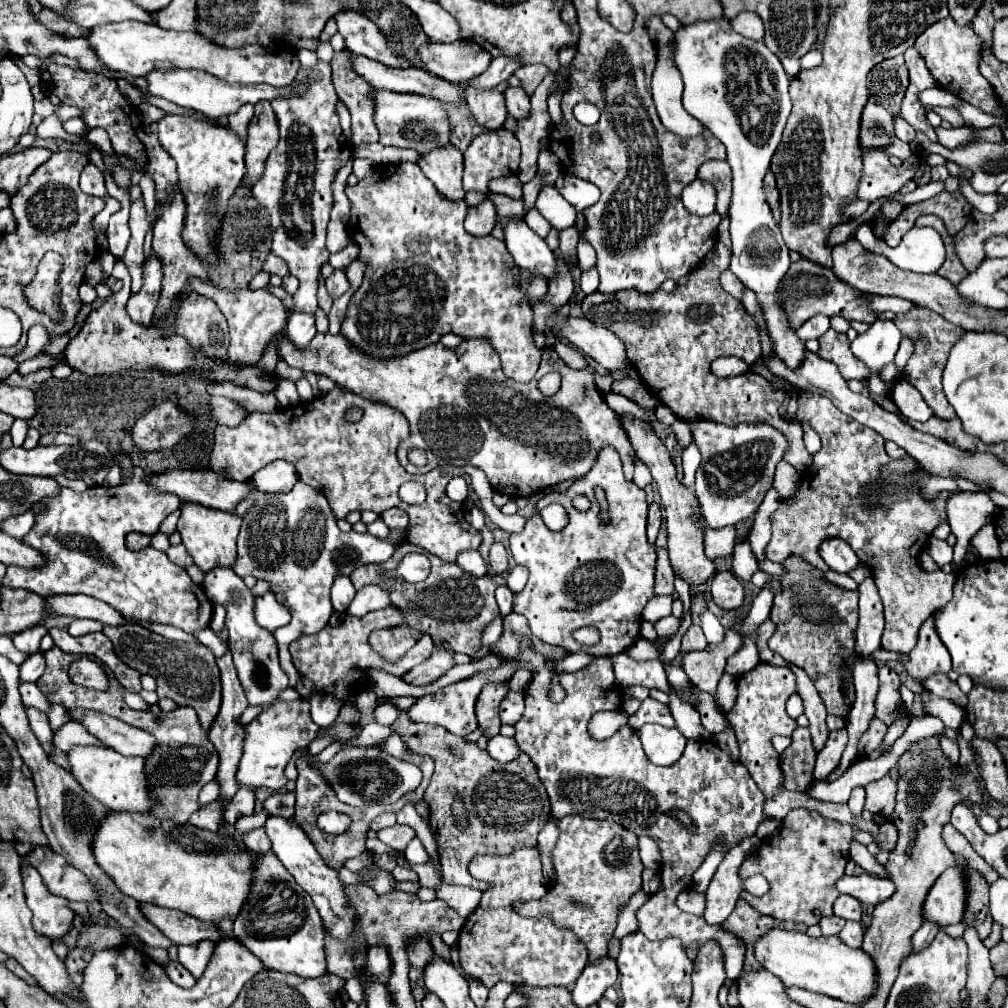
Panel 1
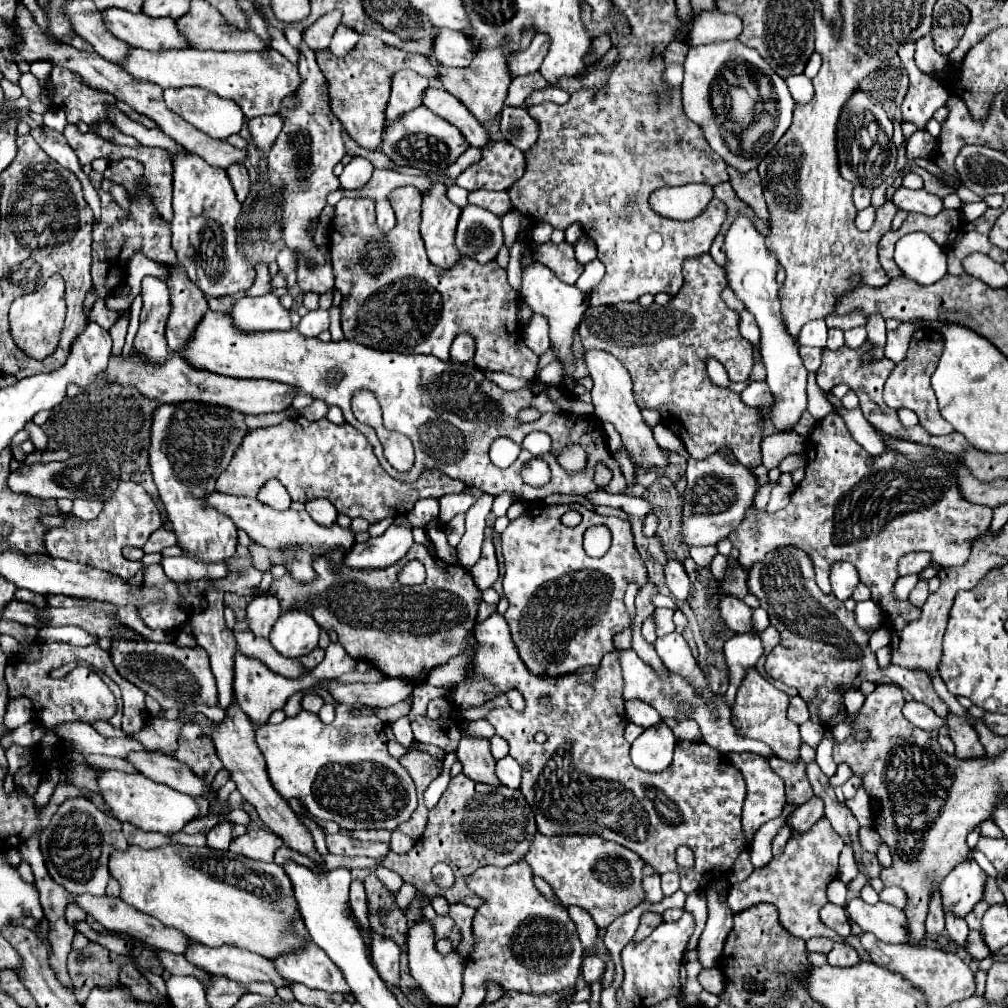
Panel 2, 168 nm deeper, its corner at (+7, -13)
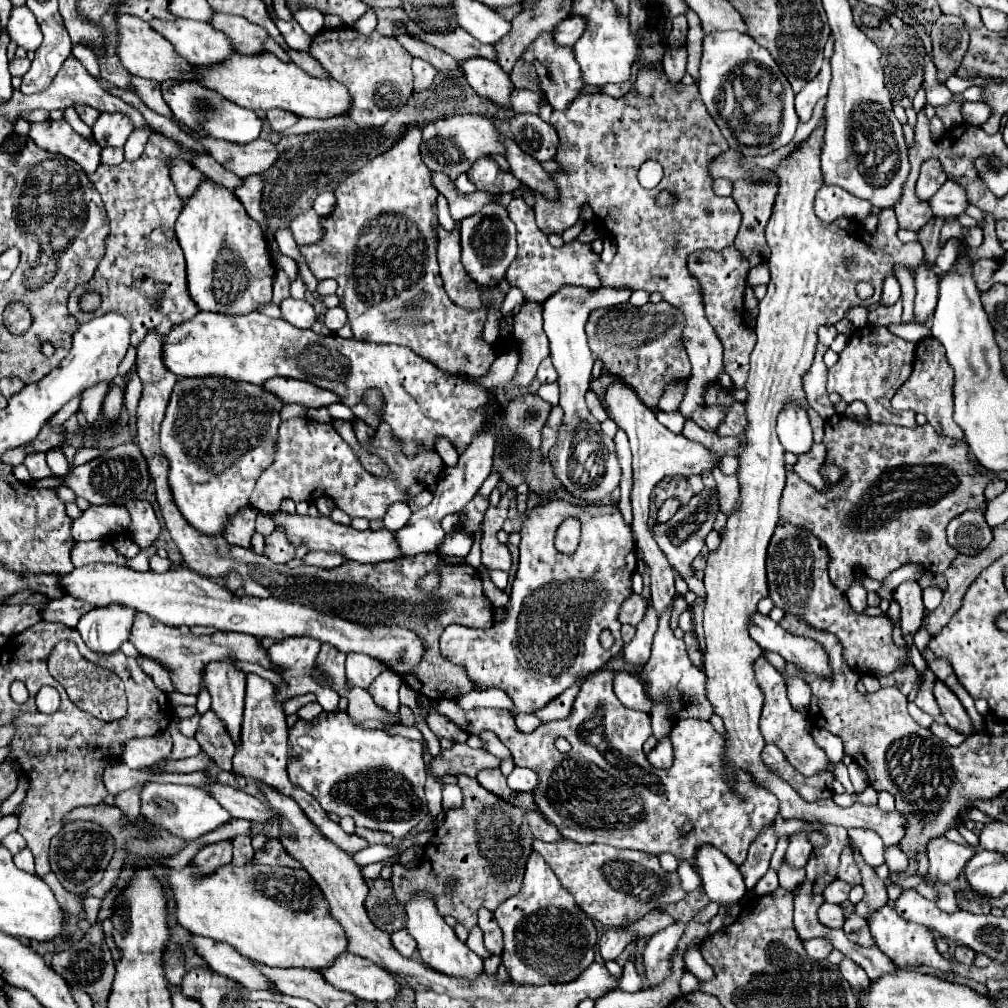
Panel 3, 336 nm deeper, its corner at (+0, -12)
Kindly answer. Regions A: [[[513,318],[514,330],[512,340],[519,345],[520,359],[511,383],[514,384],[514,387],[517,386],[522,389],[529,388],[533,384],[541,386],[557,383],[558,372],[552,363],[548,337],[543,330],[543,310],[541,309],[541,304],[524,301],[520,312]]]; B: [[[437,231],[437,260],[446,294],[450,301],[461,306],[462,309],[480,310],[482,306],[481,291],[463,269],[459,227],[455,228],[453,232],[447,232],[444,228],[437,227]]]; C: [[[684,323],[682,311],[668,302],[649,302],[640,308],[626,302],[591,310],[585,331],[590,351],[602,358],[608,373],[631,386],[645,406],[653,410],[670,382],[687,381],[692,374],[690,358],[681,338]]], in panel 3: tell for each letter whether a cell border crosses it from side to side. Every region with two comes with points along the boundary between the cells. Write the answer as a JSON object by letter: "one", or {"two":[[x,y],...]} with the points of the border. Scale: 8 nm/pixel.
{"A":{"two":[[550,357],[546,357],[538,365],[536,383]]},"B":"one","C":"one"}

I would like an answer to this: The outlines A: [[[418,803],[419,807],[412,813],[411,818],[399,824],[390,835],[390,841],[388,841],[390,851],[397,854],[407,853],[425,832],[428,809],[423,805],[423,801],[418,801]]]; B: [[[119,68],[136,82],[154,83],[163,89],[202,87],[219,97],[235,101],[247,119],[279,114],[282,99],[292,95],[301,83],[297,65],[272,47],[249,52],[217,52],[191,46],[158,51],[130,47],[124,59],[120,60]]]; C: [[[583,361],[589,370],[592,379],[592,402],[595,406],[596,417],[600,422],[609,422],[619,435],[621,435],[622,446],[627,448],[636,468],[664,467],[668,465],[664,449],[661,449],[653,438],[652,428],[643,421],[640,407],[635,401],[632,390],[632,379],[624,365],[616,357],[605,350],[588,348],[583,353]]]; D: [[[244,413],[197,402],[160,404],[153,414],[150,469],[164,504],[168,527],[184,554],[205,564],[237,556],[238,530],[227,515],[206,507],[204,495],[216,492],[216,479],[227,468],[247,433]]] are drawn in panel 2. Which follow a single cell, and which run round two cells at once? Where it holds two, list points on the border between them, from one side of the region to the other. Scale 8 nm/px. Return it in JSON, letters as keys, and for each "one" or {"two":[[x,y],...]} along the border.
{"A":{"two":[[396,830],[411,836],[415,840]]},"B":"one","C":"one","D":"one"}

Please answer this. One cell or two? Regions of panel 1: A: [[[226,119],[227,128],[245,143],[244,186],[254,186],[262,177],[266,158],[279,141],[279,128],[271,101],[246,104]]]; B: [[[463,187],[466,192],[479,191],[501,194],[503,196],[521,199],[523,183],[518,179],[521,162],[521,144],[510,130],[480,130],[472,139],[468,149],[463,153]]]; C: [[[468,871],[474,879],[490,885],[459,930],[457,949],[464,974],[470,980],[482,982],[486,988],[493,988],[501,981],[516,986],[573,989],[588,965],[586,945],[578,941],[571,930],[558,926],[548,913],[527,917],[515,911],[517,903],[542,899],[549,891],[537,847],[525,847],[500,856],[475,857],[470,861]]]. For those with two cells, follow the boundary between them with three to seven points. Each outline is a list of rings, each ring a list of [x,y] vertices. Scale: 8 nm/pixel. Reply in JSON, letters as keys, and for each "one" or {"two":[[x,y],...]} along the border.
{"A":{"two":[[255,105],[253,116],[246,127],[246,142]]},"B":{"two":[[517,175],[510,174],[492,178],[487,185],[488,192]]},"C":"one"}

